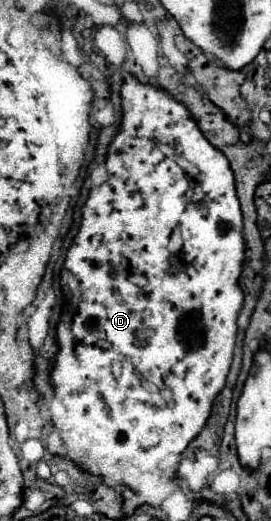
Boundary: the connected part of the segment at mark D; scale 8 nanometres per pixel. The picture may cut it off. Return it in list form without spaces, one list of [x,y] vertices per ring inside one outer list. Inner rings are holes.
[[[128,76],[128,80],[122,86],[122,108],[124,108],[124,116],[122,116],[122,126],[120,132],[114,136],[110,148],[108,148],[108,160],[106,160],[106,170],[108,170],[108,180],[90,190],[90,196],[82,208],[82,224],[80,230],[66,254],[64,269],[68,270],[78,278],[80,288],[82,288],[82,298],[78,304],[78,310],[72,318],[72,324],[58,324],[58,354],[54,358],[52,364],[52,386],[56,396],[62,400],[62,404],[68,410],[68,422],[72,426],[72,446],[68,450],[68,458],[74,460],[80,468],[96,474],[96,476],[104,476],[108,482],[122,482],[122,470],[154,470],[156,464],[166,456],[166,454],[182,454],[184,448],[188,446],[190,440],[196,438],[196,434],[200,432],[200,428],[204,428],[204,420],[208,418],[208,412],[212,410],[212,402],[216,398],[216,394],[224,388],[226,382],[226,374],[230,370],[232,364],[232,352],[234,352],[234,344],[236,344],[236,318],[238,312],[242,308],[244,302],[244,294],[238,286],[238,276],[242,270],[242,260],[244,260],[244,238],[242,238],[242,210],[240,210],[240,202],[234,190],[234,174],[230,170],[228,160],[224,158],[222,152],[216,152],[216,148],[212,148],[208,144],[208,140],[204,140],[200,128],[196,126],[196,122],[192,120],[192,116],[188,116],[188,110],[172,100],[164,90],[158,90],[156,86],[146,86],[136,82],[134,76]],[[174,228],[180,228],[182,236],[184,236],[184,256],[180,256],[188,270],[172,276],[168,272],[170,262],[168,262],[168,240],[174,232]],[[122,258],[128,260],[128,268],[122,268]],[[130,274],[138,274],[138,276],[146,276],[146,284],[138,286],[130,280]],[[96,342],[108,342],[110,348],[108,350],[100,350],[96,346]],[[118,360],[122,362],[122,374],[118,378],[112,376],[112,362]]]

